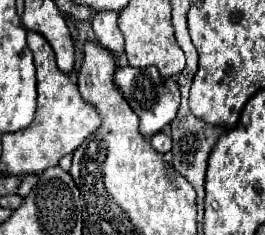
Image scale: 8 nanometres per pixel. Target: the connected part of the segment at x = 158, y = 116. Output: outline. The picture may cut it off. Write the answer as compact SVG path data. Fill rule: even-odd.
M122 66L116 72L116 86L132 106L132 110L140 118L140 134L150 138L152 134L160 132L164 126L168 126L180 106L180 90L178 84L172 78L160 76L160 72L154 66L148 68L134 68L134 66Z

